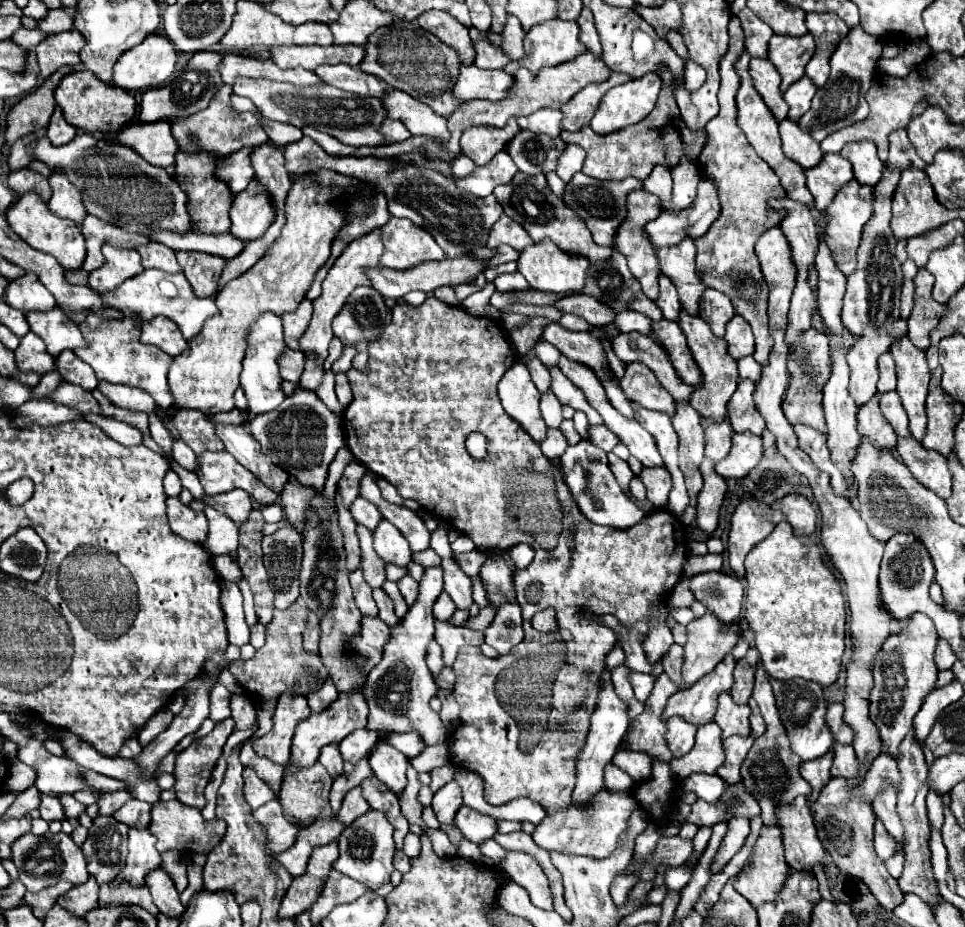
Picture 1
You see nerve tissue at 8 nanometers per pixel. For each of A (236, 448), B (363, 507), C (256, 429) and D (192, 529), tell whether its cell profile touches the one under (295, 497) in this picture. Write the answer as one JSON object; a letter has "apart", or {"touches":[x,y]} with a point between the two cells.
{"A":{"touches":[284,485]},"B":"apart","C":{"touches":[302,483]},"D":"apart"}

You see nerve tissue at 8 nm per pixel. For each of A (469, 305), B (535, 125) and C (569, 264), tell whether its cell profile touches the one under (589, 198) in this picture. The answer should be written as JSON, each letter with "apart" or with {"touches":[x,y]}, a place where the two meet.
{"A":"apart","B":"apart","C":"apart"}

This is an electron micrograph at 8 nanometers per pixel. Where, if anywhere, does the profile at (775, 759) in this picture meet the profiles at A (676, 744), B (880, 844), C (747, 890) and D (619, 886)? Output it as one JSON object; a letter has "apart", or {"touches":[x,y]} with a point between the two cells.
{"A":"apart","B":"apart","C":{"touches":[770,826]},"D":"apart"}

